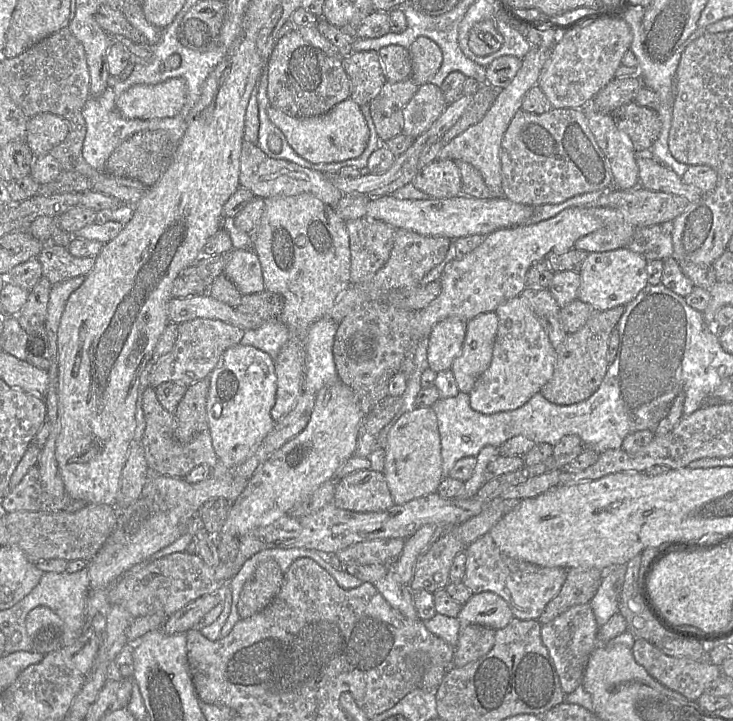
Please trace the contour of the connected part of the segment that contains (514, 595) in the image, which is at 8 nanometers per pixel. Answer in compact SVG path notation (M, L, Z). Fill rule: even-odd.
M489 533L478 538L464 549L466 571L463 583L472 592L494 592L509 605L513 618L537 620L546 605L560 591L566 580L568 569L562 567L541 567L505 555L495 544Z

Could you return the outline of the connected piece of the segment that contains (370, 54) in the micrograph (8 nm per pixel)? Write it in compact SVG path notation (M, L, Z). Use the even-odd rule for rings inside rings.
M376 51L352 52L342 58L342 67L350 80L350 97L359 106L370 104L386 78Z

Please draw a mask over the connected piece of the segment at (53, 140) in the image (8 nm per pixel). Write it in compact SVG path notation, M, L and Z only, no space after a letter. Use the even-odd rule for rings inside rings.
M38 113L28 119L26 141L35 157L41 157L68 135L69 123L52 113Z

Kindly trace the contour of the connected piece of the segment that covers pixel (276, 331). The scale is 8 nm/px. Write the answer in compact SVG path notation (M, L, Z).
M277 318L266 320L266 323L260 327L245 331L240 344L262 350L274 360L288 339L287 326Z

